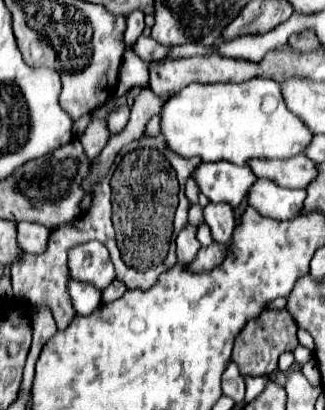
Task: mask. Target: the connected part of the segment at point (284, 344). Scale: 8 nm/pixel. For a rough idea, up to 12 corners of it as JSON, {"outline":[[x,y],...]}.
{"outline":[[265,310],[235,340],[243,376],[277,370],[299,344],[297,324],[283,310]]}

